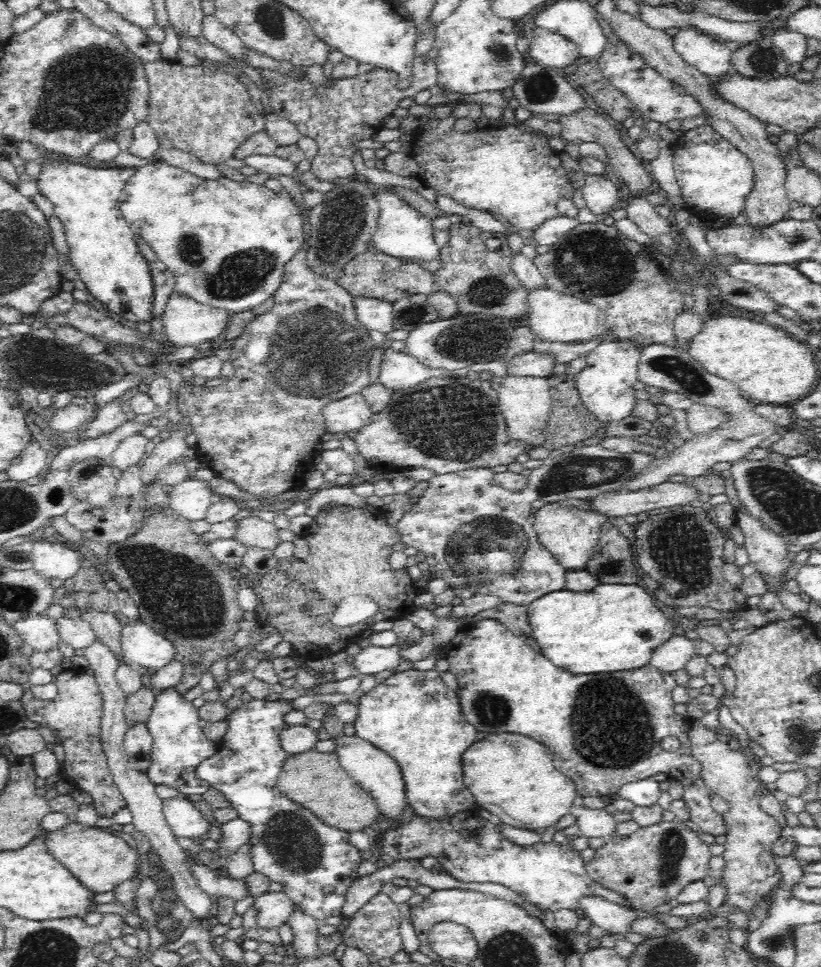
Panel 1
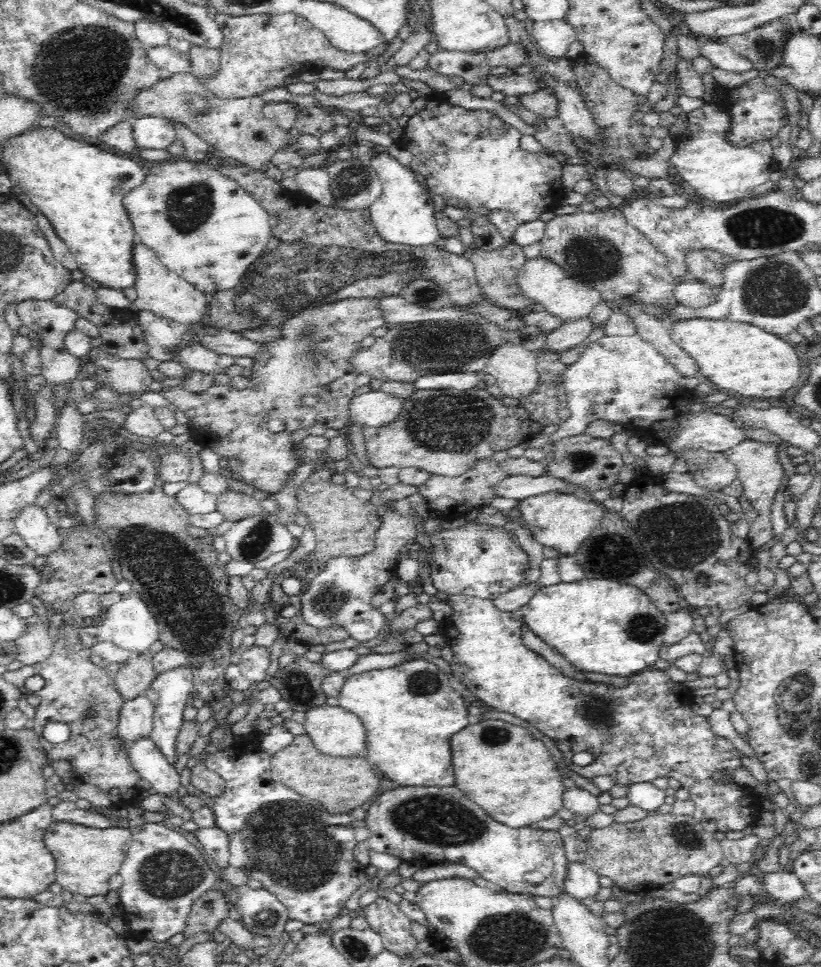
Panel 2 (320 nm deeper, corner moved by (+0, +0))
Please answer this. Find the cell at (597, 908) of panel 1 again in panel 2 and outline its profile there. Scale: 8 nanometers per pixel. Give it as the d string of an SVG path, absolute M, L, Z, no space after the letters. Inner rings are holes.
M568 864L568 874L564 880L565 892L582 903L586 898L594 898L600 892L598 875L582 864Z

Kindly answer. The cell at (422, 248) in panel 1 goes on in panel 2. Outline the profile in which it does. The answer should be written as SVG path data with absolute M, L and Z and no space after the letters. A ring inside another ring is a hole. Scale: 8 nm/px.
M383 149L372 156L371 164L382 188L380 199L368 209L377 234L392 245L423 247L435 244L441 238L434 221L435 206L431 194L424 190L414 172Z

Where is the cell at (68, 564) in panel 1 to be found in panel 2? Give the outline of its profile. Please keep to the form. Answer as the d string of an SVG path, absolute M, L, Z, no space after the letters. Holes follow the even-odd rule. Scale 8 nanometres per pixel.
M35 504L26 508L16 518L15 529L26 546L37 554L39 561L60 550L62 546L62 537L58 529L50 523L44 508Z

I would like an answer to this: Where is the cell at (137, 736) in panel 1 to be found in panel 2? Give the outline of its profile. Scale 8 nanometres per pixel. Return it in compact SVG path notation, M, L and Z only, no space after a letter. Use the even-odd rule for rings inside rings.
M145 694L136 701L125 702L117 722L117 735L130 744L149 738L154 728L155 709Z

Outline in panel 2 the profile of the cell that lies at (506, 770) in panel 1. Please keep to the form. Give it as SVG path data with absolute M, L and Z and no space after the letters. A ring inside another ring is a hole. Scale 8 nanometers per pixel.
M480 720L472 722L450 740L452 765L456 787L476 804L479 804L494 820L512 828L535 826L541 819L546 820L563 806L564 782L546 744L531 735L528 729L504 720Z

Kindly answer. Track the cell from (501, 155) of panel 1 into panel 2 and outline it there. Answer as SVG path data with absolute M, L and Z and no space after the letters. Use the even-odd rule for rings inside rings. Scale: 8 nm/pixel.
M428 99L423 110L420 110L418 114L410 116L407 126L401 131L404 133L404 138L408 142L406 149L412 153L412 162L410 169L412 171L418 171L426 180L428 191L431 195L440 195L448 203L448 206L456 208L476 208L483 211L507 211L514 216L514 219L519 225L525 224L526 222L533 222L539 220L540 216L544 212L553 208L554 205L564 195L566 189L562 185L562 169L564 166L558 163L558 160L549 154L542 152L526 152L520 148L520 138L523 136L519 128L514 128L508 124L498 113L490 112L489 110L468 110L467 108L460 108L454 106L448 101L436 102L436 100Z

